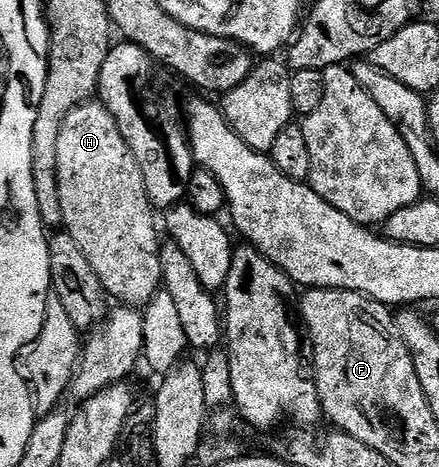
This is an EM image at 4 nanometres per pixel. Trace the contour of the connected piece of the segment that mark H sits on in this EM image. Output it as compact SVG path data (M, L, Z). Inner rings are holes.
M92 99L85 105L78 105L69 115L69 119L65 119L65 123L61 127L61 135L57 137L57 187L61 191L62 228L69 235L73 235L73 240L77 242L77 247L81 247L85 259L89 259L93 271L97 271L97 279L101 279L108 298L115 300L116 297L119 300L116 302L123 307L145 307L148 305L153 299L153 295L159 292L163 283L161 255L159 254L161 236L159 237L159 229L155 226L157 213L145 191L145 179L141 175L141 167L137 167L137 159L133 159L133 151L129 151L129 143L125 143L111 112L98 100Z

